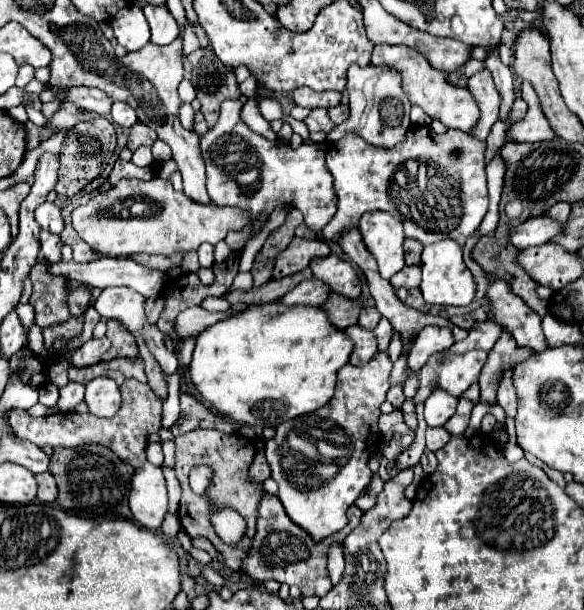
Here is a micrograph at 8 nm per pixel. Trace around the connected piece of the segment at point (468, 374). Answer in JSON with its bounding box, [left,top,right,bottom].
[387,350,487,408]

